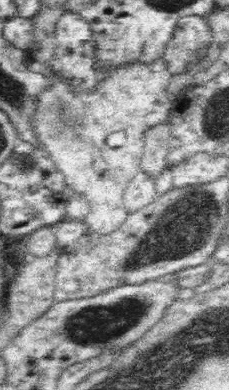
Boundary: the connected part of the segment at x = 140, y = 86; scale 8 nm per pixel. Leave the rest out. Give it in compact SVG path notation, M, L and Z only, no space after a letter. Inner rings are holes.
M159 59L153 66L133 66L129 70L119 71L114 78L101 79L90 95L73 95L69 91L69 85L61 80L54 86L54 91L47 96L40 96L39 104L43 104L43 112L38 112L38 135L51 152L53 163L63 174L64 186L74 196L88 202L89 214L84 220L84 227L95 236L109 234L126 221L128 212L122 198L131 186L130 180L140 171L143 134L153 126L169 123L174 110L175 101L171 101L167 90L170 82L171 73L165 69L163 60Z

